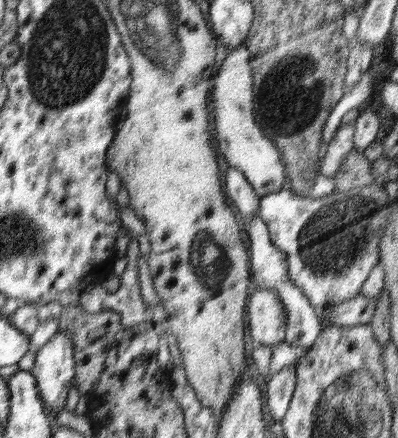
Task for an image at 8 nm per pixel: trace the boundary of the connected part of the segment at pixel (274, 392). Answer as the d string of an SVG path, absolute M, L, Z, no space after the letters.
M294 364L285 366L267 379L266 406L270 408L273 421L281 421L287 413L289 402L295 391L296 371Z

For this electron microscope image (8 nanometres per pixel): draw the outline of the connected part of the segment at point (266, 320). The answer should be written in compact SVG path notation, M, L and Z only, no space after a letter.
M257 288L249 296L247 307L248 330L254 347L274 346L284 341L287 310L276 291Z

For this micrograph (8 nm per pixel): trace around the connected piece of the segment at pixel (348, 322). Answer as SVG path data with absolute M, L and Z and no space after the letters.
M362 293L350 300L334 305L330 309L329 320L334 327L353 327L370 323L380 295L369 300Z

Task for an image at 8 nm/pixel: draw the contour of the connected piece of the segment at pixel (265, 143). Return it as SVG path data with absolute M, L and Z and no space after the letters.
M244 45L228 50L220 71L211 80L212 96L209 96L209 104L213 106L215 138L218 140L216 151L224 155L230 167L243 172L261 199L283 189L287 172L284 162L280 160L280 152L254 122L253 72L249 63L251 59L251 53Z

